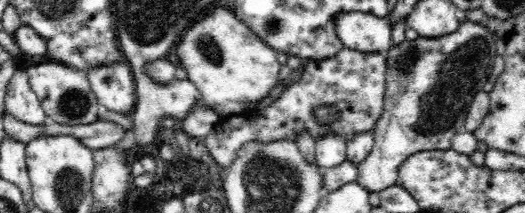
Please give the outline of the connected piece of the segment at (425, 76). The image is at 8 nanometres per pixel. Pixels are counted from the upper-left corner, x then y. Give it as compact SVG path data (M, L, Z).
M464 19L458 28L444 36L426 38L418 37L404 40L398 46L388 50L386 68L386 93L384 111L376 127L371 131L374 137L372 152L359 164L356 182L368 192L380 192L394 185L398 180L398 168L407 156L424 150L449 150L454 134L467 132L465 118L474 100L474 96L483 91L489 75L492 73L496 53L496 34L488 31L481 24Z

